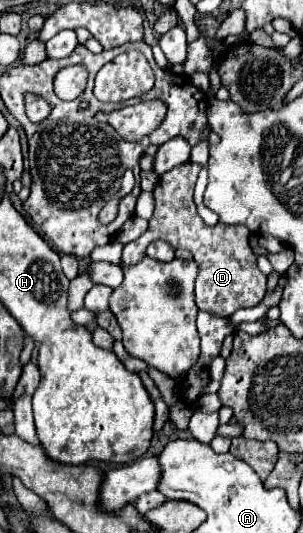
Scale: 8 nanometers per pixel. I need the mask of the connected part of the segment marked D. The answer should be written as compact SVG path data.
M185 162L183 166L175 166L173 170L169 170L167 174L161 176L161 180L155 188L155 214L149 220L149 228L145 234L141 234L137 240L129 242L123 248L121 262L123 262L123 266L133 266L135 262L141 262L145 258L145 246L149 242L155 242L155 240L165 240L173 248L189 250L193 254L195 262L199 264L199 276L195 280L195 298L197 298L199 310L205 310L205 312L211 312L215 316L225 318L239 308L253 308L263 300L263 296L265 296L265 274L257 268L255 254L249 246L249 230L245 226L227 226L227 224L207 226L201 220L201 216L197 214L197 206L193 202L193 188L195 188L195 182L197 182L201 168L203 168L201 164Z

